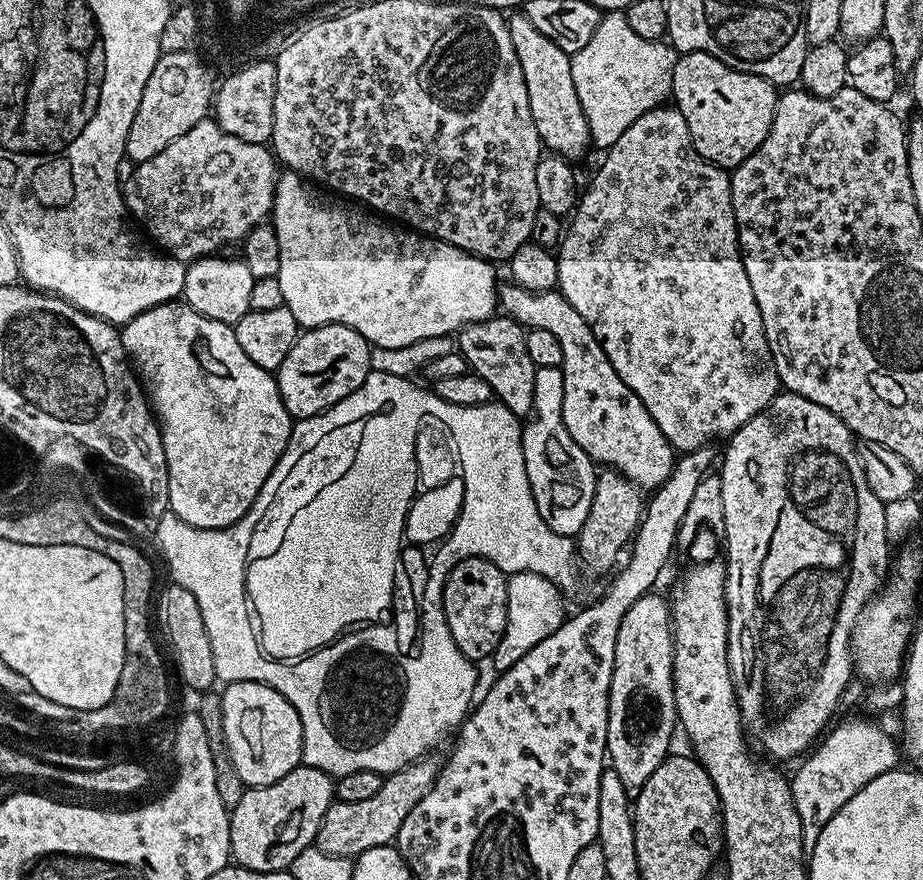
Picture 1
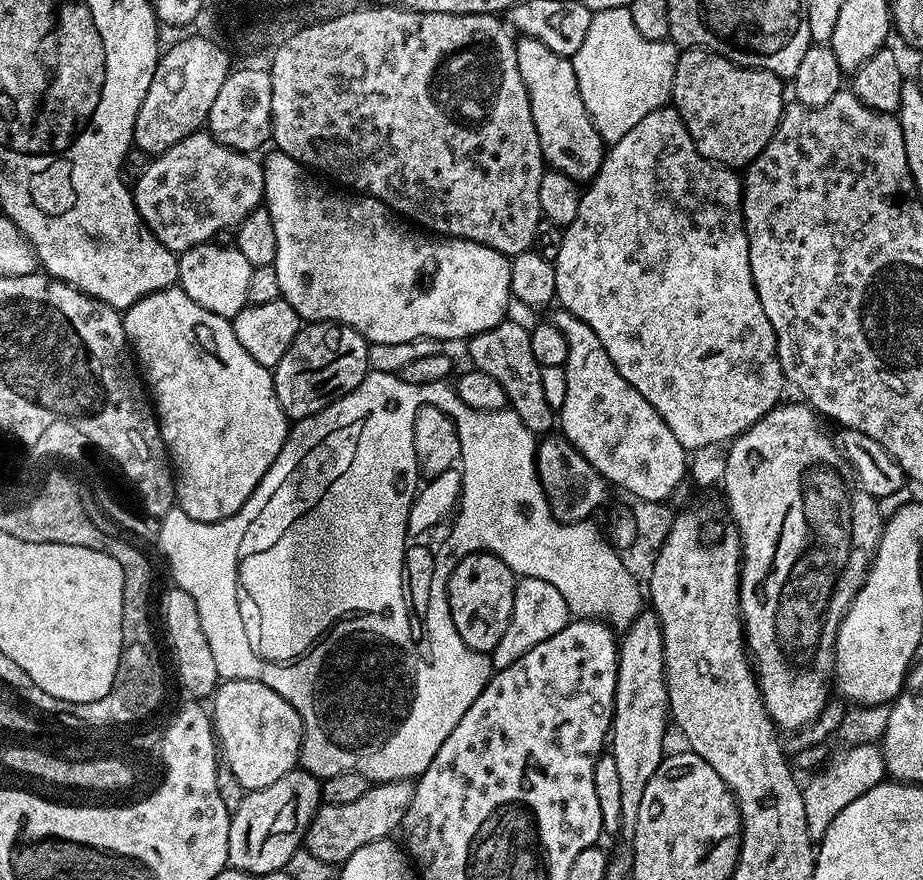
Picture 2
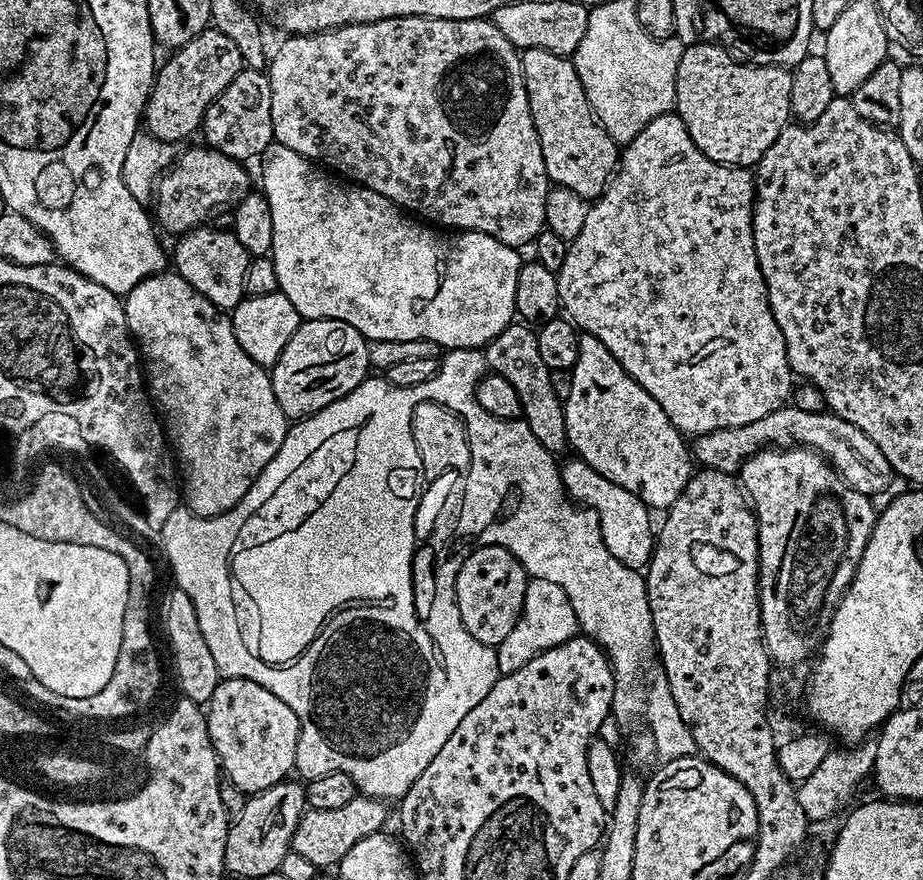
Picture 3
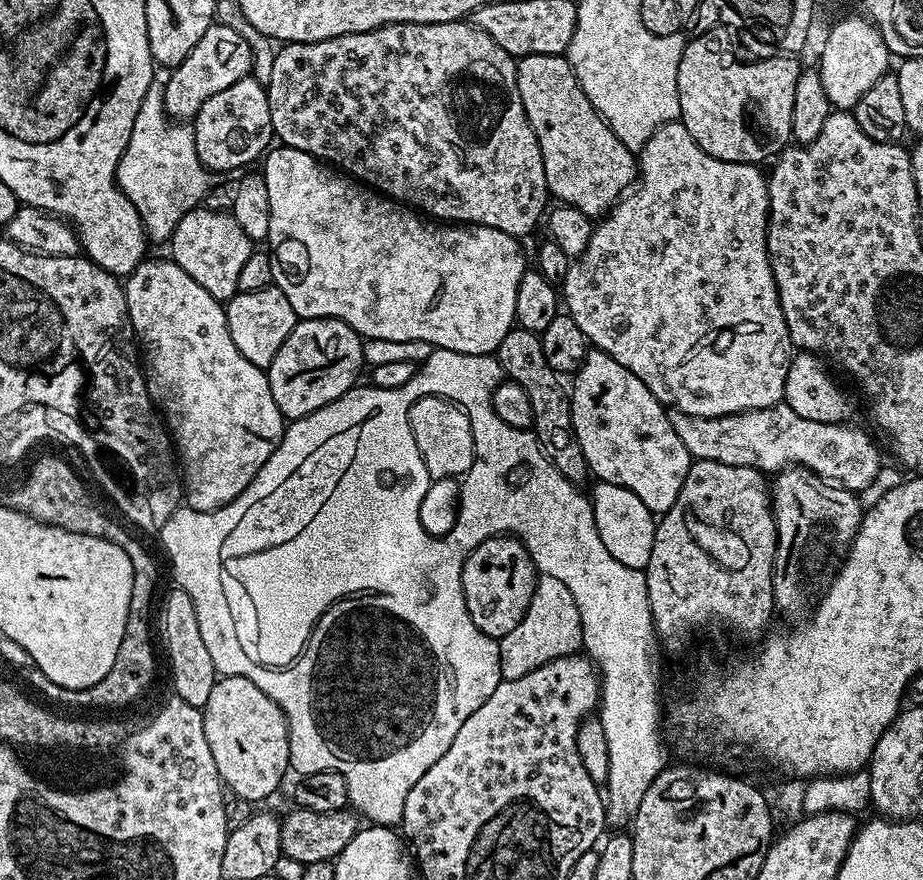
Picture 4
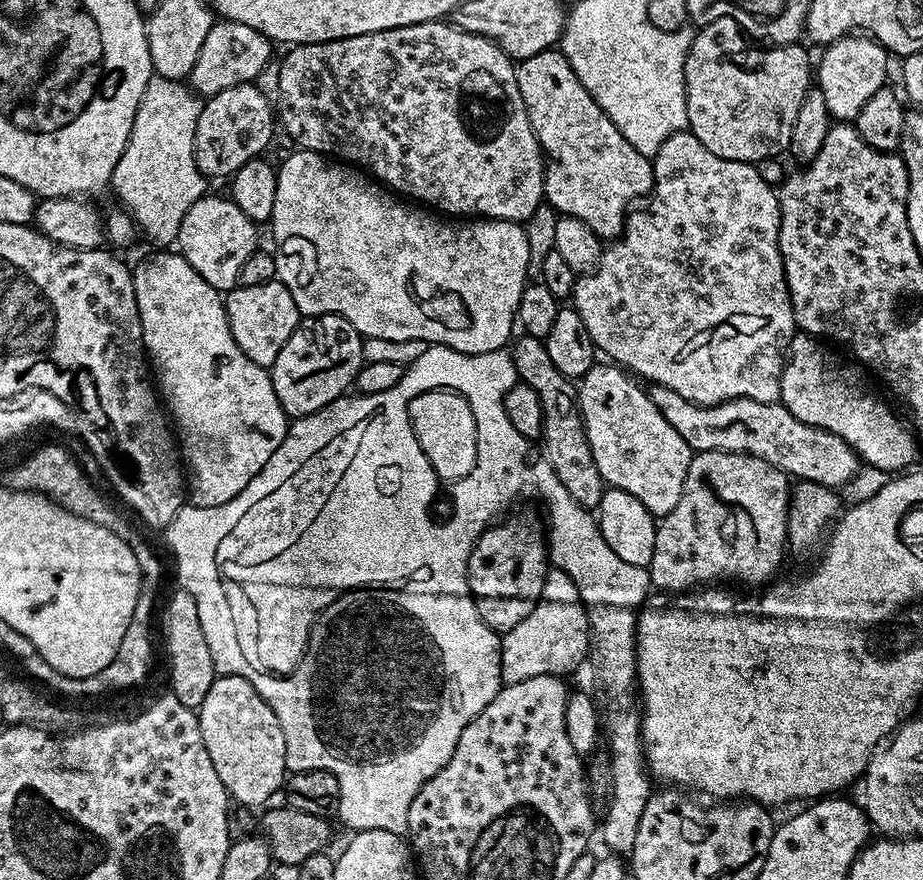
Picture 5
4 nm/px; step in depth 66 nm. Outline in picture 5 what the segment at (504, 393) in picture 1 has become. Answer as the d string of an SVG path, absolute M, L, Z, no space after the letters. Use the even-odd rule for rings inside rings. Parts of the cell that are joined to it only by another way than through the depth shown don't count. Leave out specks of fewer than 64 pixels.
M521 335L519 339L516 345L511 345L510 351L519 383L530 386L530 390L538 394L538 402L542 402L542 455L550 462L554 474L558 474L558 482L566 486L570 498L574 498L578 506L589 510L599 509L606 485L602 474L598 474L598 466L594 463L594 454L586 438L577 385L569 376L564 376L562 370L554 366L554 362L550 362L550 354L546 354L543 340L525 335Z

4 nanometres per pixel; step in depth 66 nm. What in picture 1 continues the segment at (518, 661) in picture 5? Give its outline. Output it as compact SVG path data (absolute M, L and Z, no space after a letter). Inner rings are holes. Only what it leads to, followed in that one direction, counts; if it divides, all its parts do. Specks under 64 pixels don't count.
M515 572L508 576L506 630L490 657L490 664L493 664L497 673L505 672L564 623L566 612L561 596L561 589L541 575Z

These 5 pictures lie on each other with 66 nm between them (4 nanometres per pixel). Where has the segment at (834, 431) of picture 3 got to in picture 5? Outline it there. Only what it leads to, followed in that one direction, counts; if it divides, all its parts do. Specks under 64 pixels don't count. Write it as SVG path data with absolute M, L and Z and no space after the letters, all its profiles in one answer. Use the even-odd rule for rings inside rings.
M653 387L654 406L682 434L693 453L745 452L762 458L787 472L797 481L809 480L833 490L840 490L862 467L857 452L838 434L830 434L818 426L810 426L777 402L754 402L750 398L724 400L721 404L695 404L669 388Z

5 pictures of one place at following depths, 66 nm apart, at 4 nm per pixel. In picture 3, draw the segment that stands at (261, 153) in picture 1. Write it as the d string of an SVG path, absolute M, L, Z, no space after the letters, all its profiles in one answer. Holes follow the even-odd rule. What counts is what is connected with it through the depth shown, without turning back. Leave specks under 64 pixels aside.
M207 146L199 147L181 151L172 161L171 168L156 182L154 220L163 231L165 228L175 234L191 232L192 229L201 227L211 212L216 212L227 204L235 206L250 192L248 172L244 169L247 167L241 161Z

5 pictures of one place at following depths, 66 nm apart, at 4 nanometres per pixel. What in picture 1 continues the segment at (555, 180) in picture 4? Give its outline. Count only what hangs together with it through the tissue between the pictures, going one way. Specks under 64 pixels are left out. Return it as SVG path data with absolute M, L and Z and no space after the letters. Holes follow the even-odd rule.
M522 14L507 17L510 30L510 42L518 54L522 66L522 78L526 82L526 94L530 98L530 114L538 130L543 147L549 153L561 156L563 160L577 162L584 156L584 151L592 144L592 135L582 114L583 104L578 102L578 92L574 90L572 57L563 52L546 34L534 27L534 22Z

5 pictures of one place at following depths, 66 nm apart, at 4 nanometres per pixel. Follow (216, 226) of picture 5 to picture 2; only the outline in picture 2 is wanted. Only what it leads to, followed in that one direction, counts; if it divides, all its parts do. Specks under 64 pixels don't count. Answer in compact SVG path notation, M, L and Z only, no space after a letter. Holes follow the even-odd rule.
M220 243L199 244L179 253L178 286L186 294L190 294L190 298L194 298L198 306L206 306L206 310L214 314L231 318L237 316L249 305L246 289L250 283L253 266L235 246L227 248L226 245Z

